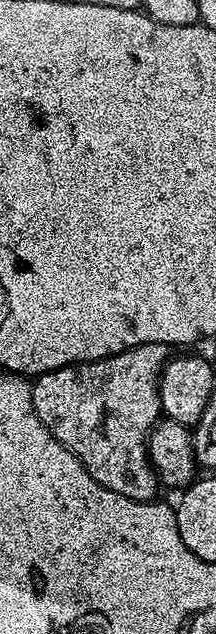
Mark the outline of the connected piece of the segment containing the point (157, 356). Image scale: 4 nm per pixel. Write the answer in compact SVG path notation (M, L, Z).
M149 343L103 359L94 359L90 363L61 367L37 376L30 389L36 417L40 417L52 437L56 437L60 445L78 457L96 482L129 499L150 501L160 491L158 477L146 454L146 441L162 415L158 379L168 362L166 351L168 352L168 347L165 343Z

